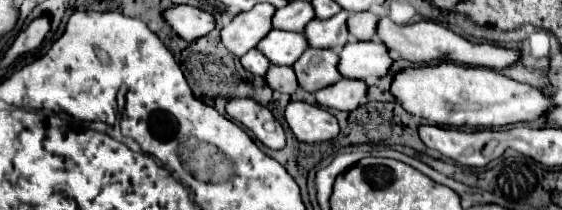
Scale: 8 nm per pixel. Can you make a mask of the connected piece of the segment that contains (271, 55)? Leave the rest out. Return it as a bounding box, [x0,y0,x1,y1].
[256,30,306,66]

